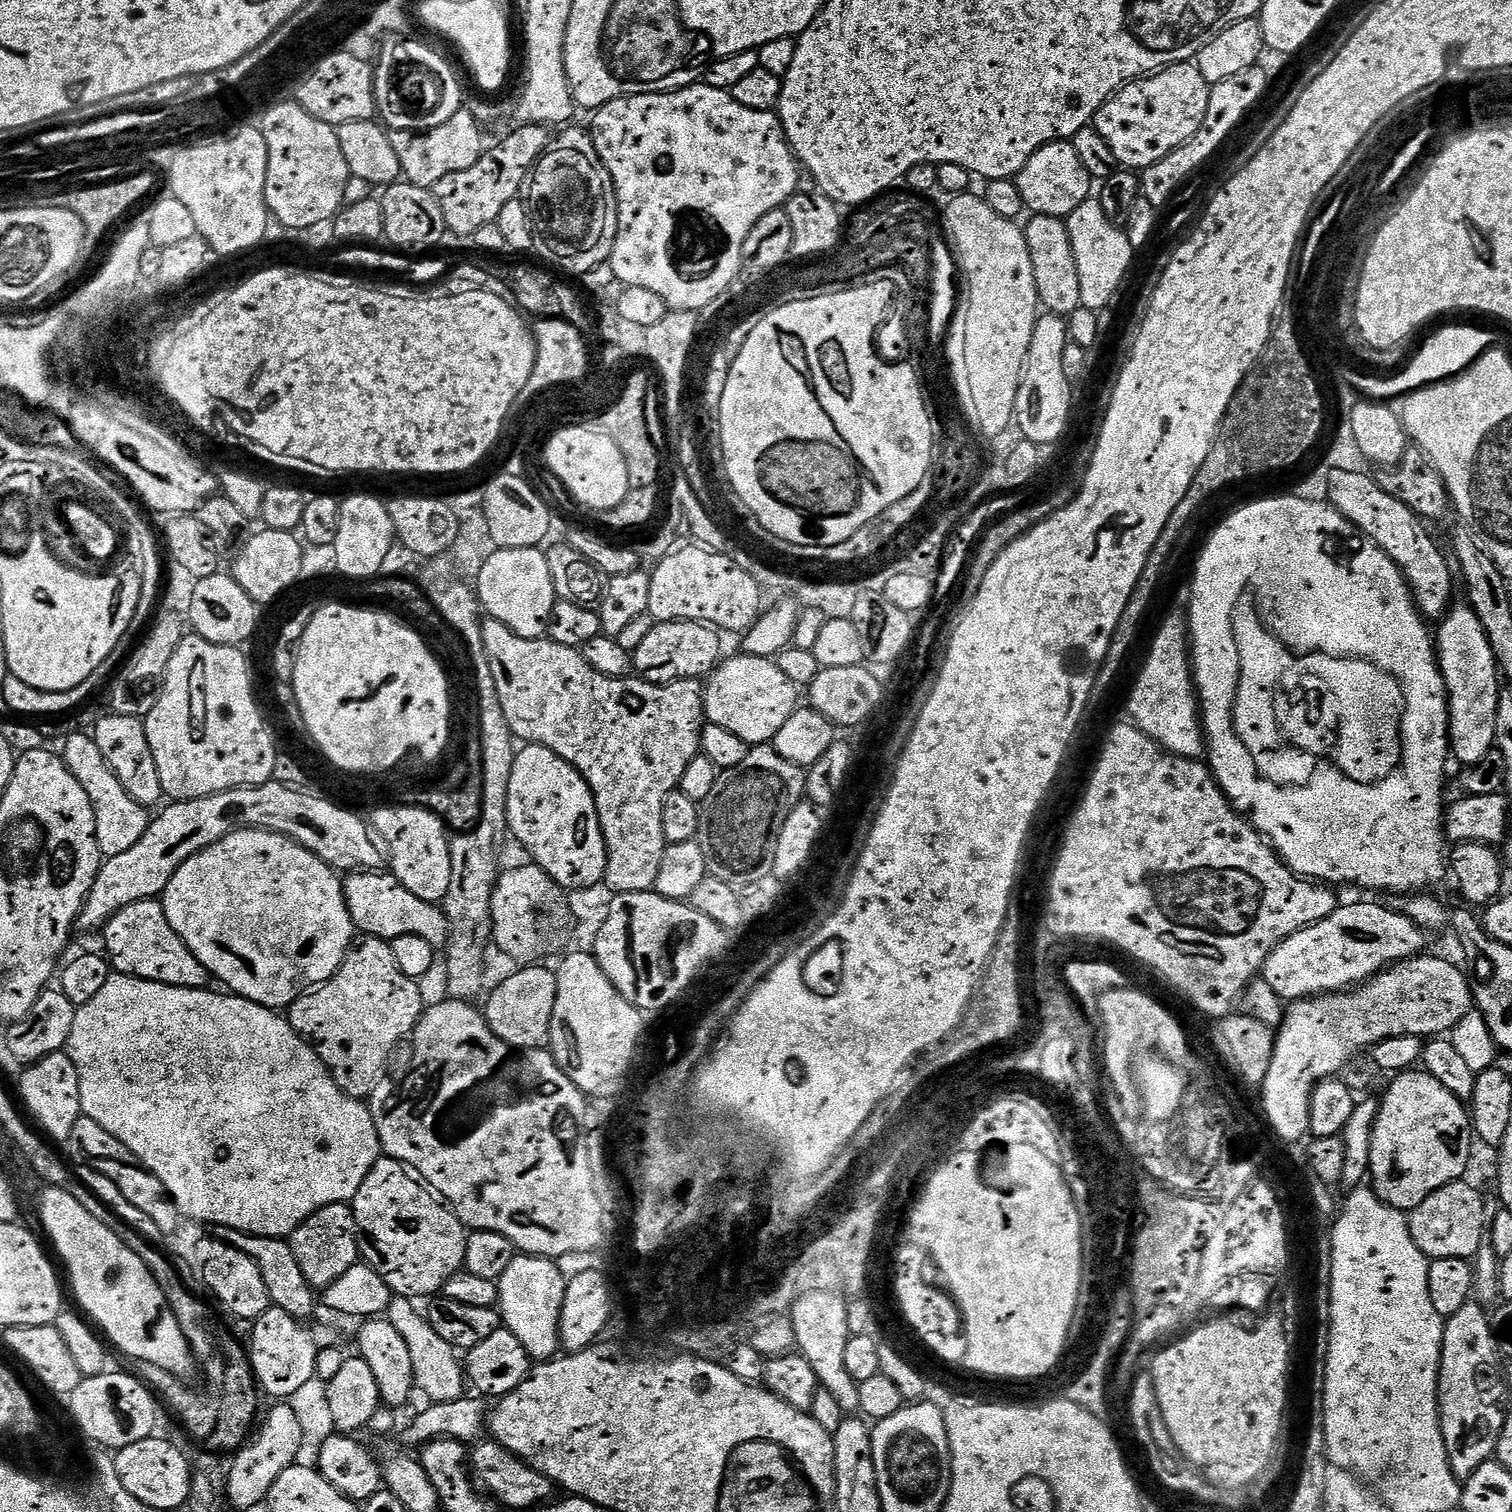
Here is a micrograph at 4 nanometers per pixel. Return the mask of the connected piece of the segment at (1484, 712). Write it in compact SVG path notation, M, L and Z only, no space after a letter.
M1467 602L1453 603L1444 613L1434 632L1434 652L1438 657L1438 667L1445 682L1448 695L1448 742L1451 745L1451 755L1456 756L1460 766L1471 766L1482 762L1486 754L1494 751L1496 735L1494 726L1498 722L1498 702L1502 691L1500 667L1496 665L1494 650L1490 650L1490 638L1486 638L1486 630L1482 622L1478 622L1478 614Z

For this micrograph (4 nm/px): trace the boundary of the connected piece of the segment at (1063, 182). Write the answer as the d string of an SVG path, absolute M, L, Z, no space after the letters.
M1055 140L1037 150L1021 170L1018 183L1029 213L1061 218L1067 218L1071 212L1078 210L1078 206L1082 206L1082 202L1089 200L1094 187L1092 176L1086 166L1082 166L1082 158L1078 158L1078 150L1074 150L1067 140Z

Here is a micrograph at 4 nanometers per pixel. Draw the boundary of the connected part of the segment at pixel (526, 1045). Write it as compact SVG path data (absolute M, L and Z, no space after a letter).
M537 964L537 965L527 965L518 969L512 977L502 983L502 986L491 989L487 993L488 996L488 1005L483 1005L482 1011L484 1017L488 1019L488 1025L490 1030L494 1030L494 1034L498 1038L502 1038L502 1042L506 1042L514 1050L540 1050L549 1043L548 1035L550 1034L550 1022L554 1018L554 1002L556 1001L556 995L558 994L557 978L555 971L550 967L546 968L547 965Z

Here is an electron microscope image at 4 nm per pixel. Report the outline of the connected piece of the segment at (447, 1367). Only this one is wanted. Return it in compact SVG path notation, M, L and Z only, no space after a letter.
M393 1295L386 1318L409 1347L417 1389L424 1392L431 1403L442 1404L463 1399L466 1394L466 1374L461 1359L457 1358L457 1349L435 1333L427 1317L423 1313L418 1314L413 1304L409 1297Z

